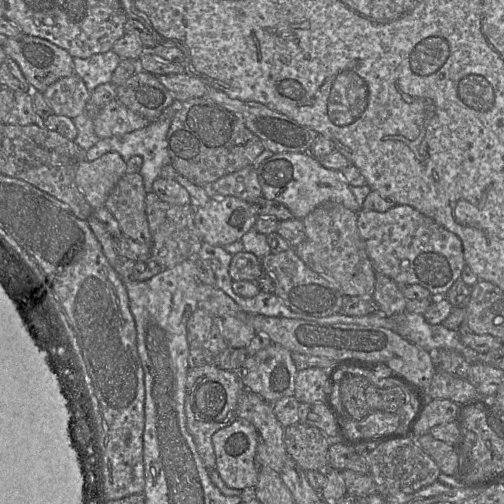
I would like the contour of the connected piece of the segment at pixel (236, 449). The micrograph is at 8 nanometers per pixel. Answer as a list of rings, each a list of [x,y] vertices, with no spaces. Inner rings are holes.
[[[236,418],[230,425],[217,430],[212,436],[215,453],[215,470],[223,482],[233,489],[252,491],[258,481],[259,467],[256,462],[257,431],[254,425],[244,418]]]

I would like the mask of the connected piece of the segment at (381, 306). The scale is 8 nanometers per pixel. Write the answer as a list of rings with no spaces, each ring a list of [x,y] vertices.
[[[375,273],[373,301],[378,311],[390,317],[404,313],[408,300],[391,278],[381,273]]]

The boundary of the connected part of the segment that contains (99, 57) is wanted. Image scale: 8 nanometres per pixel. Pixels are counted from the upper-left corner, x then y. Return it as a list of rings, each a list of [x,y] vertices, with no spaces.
[[[113,49],[87,58],[73,57],[75,74],[82,78],[91,93],[97,86],[111,82],[120,61]]]

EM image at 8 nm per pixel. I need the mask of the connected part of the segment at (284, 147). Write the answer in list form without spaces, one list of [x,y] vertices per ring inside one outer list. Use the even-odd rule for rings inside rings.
[[[208,87],[208,91],[204,96],[238,115],[246,127],[262,141],[265,149],[274,154],[281,152],[309,152],[310,146],[318,137],[315,130],[297,123],[285,114],[272,110],[260,102],[231,98],[214,87]]]

